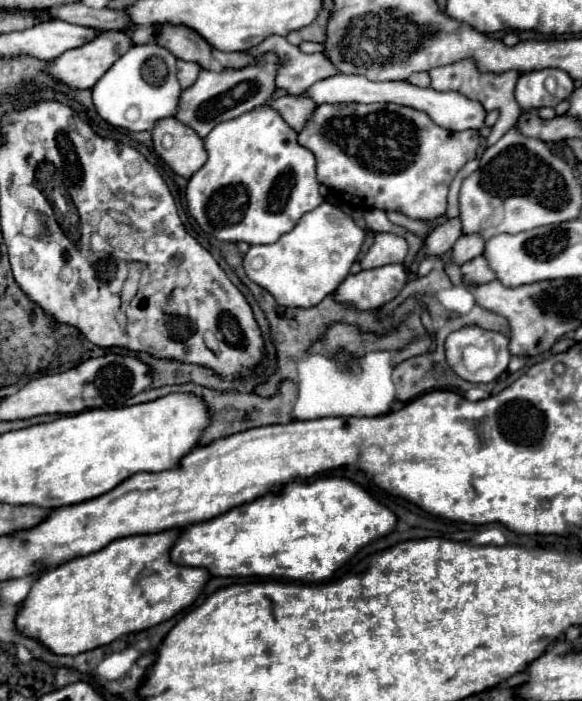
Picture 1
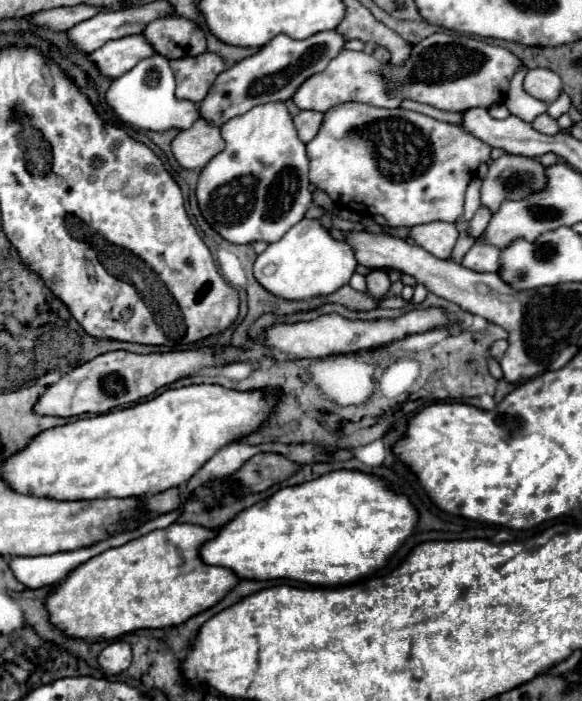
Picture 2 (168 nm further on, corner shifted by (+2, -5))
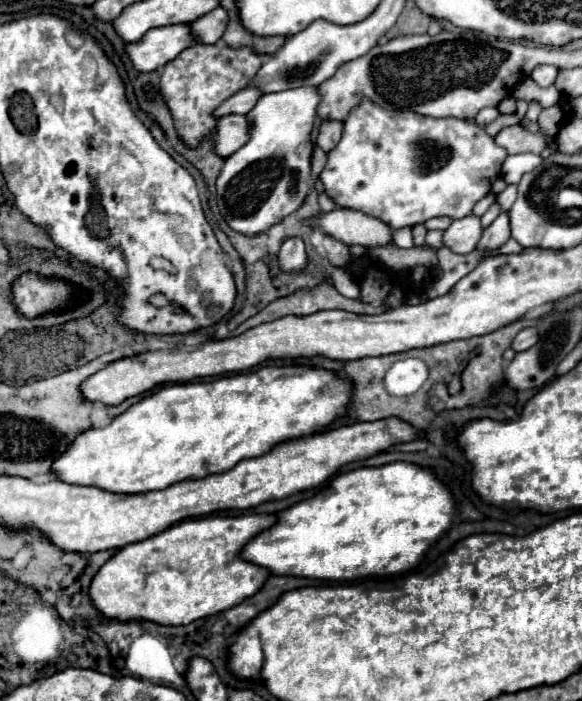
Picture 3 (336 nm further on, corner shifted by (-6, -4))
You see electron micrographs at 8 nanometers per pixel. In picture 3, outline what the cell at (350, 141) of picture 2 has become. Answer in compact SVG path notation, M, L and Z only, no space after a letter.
M362 100L356 108L352 108L352 112L348 114L348 120L344 120L344 132L340 142L328 152L328 162L320 174L320 180L326 188L326 194L340 206L344 208L352 208L352 210L360 210L368 216L380 218L384 224L388 224L390 228L412 228L416 224L426 222L428 218L440 218L440 216L448 216L452 220L456 218L464 218L472 214L474 204L492 188L492 182L500 176L500 166L504 162L504 158L508 156L508 152L504 148L500 148L494 138L490 138L480 126L468 122L468 120L456 120L456 118L430 118L430 116L422 116L418 112L396 112L396 110L386 110L380 108L376 102L372 100Z

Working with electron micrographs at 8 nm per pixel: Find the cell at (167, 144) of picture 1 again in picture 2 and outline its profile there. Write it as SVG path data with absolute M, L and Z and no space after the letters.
M198 119L192 129L180 131L172 141L172 153L184 169L200 171L222 149L224 139L220 135L220 127L206 119Z

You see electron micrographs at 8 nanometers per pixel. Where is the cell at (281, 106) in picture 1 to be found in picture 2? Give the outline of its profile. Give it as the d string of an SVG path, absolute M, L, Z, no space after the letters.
M300 111L294 117L298 135L300 135L300 139L304 143L310 143L318 135L318 129L322 125L322 119L324 119L324 115L322 113L316 113L316 111Z

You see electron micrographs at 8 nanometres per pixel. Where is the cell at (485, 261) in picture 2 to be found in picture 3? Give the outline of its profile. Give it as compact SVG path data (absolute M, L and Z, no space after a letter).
M500 214L490 228L484 230L480 242L478 242L478 250L498 250L502 244L506 244L506 240L510 238L510 226L508 226L508 214Z

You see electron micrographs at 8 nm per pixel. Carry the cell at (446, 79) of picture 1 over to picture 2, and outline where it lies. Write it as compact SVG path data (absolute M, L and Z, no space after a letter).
M434 33L414 45L402 65L382 63L372 51L342 51L330 61L324 73L310 77L292 101L300 109L326 113L346 101L364 101L376 107L398 109L402 101L412 99L444 111L464 111L472 107L490 107L506 99L512 75L524 63L512 51L484 43L460 33Z

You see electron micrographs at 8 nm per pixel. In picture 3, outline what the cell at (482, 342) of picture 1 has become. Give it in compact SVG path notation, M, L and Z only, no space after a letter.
M524 328L512 340L512 350L522 352L522 350L528 350L530 346L534 346L536 342L538 342L538 330L536 328Z

